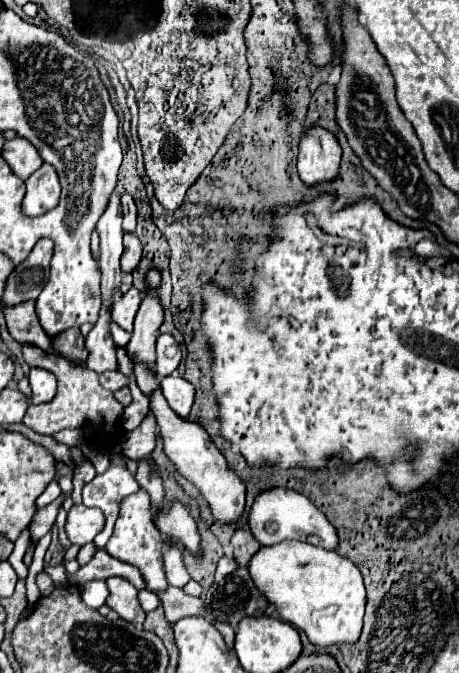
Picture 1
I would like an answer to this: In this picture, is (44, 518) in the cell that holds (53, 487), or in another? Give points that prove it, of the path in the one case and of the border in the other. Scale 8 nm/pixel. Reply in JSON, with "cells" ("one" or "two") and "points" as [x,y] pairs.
{"cells":"two","points":[[36,510],[44,509],[62,494]]}

